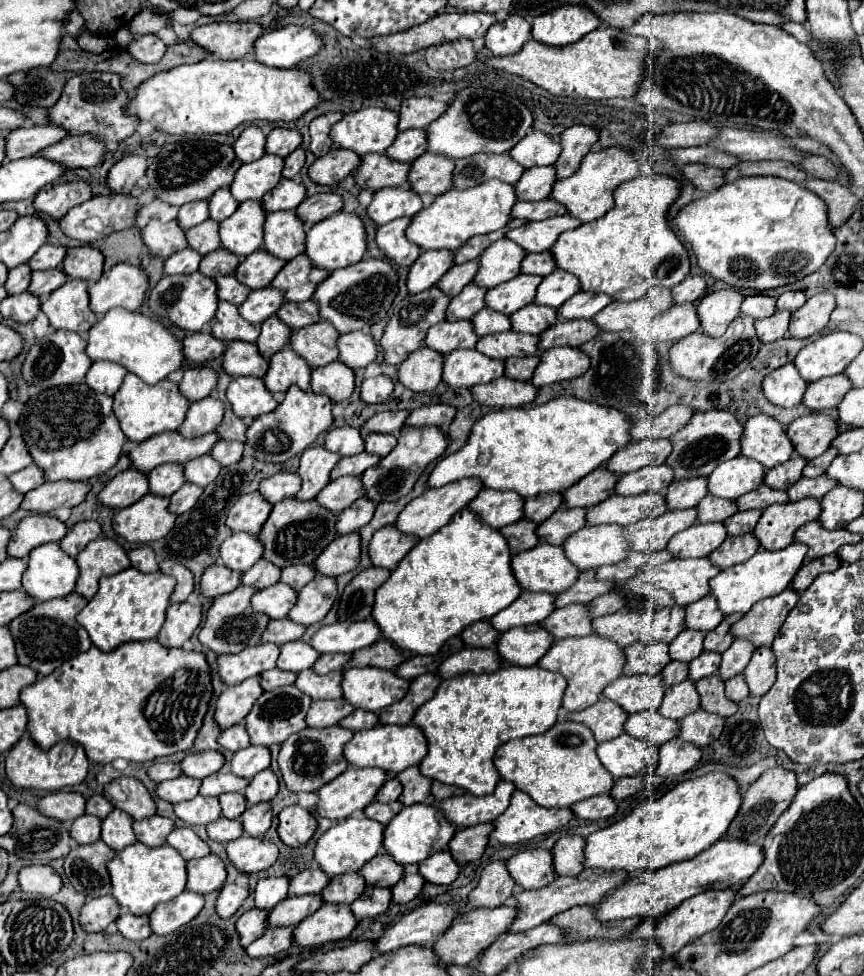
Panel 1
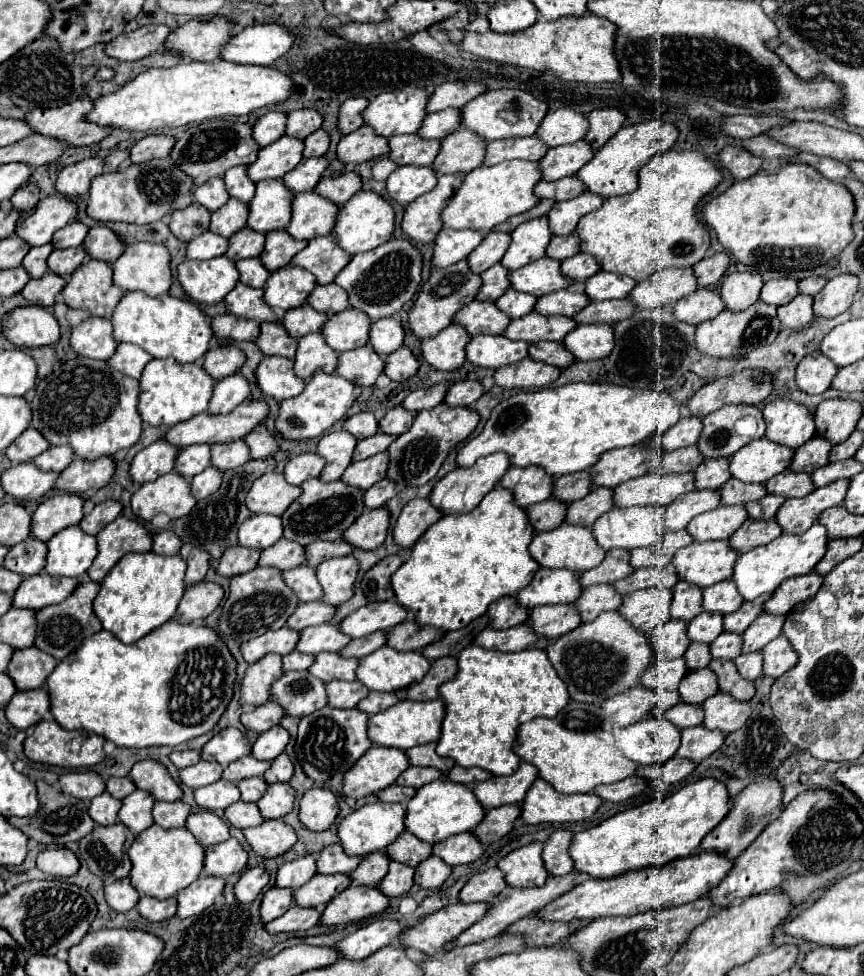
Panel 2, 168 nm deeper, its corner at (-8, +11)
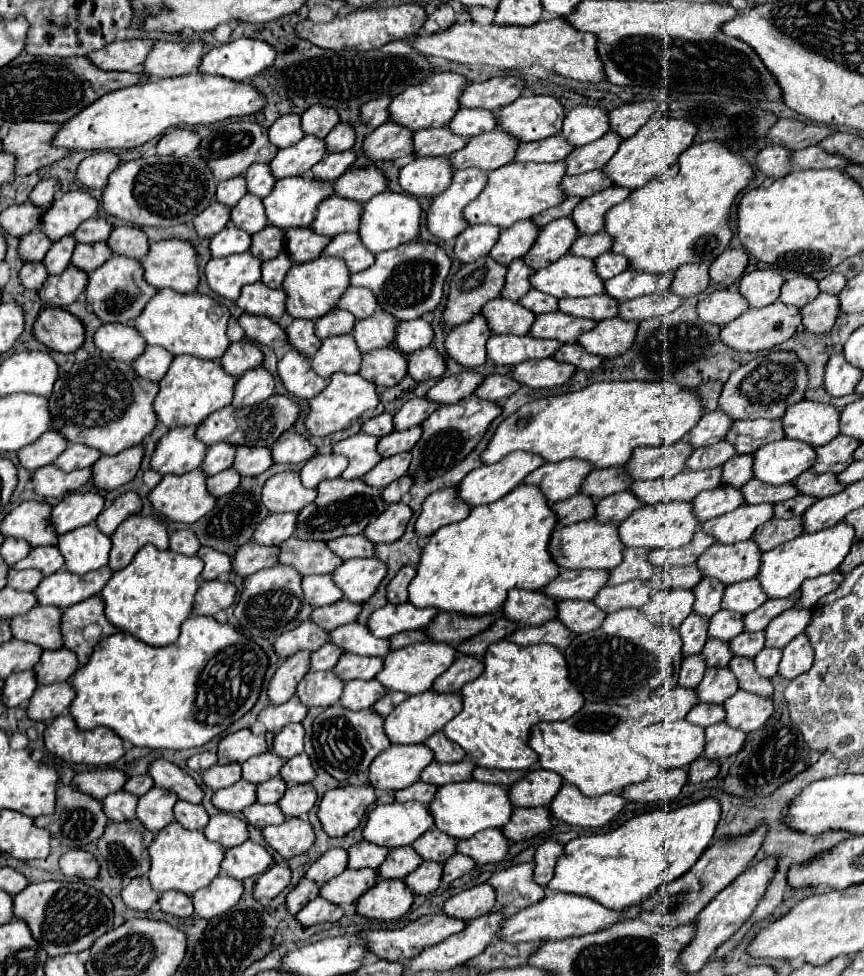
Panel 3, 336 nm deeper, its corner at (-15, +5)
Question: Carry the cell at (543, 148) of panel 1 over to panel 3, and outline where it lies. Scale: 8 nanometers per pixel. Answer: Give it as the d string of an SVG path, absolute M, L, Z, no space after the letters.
M575 107L563 119L561 135L573 147L597 141L605 133L609 133L607 113L595 107Z

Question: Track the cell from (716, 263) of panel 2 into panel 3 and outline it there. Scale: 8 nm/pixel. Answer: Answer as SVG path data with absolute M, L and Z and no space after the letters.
M725 249L709 267L709 277L713 283L719 283L719 285L725 285L729 287L731 283L735 283L745 267L747 267L747 253L743 249Z

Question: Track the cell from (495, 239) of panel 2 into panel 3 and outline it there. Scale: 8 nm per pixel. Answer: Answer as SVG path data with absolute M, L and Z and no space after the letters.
M531 221L515 223L515 227L501 231L501 235L499 235L497 243L493 245L489 257L507 267L513 259L523 257L531 249L537 233L539 233L539 227L535 227Z

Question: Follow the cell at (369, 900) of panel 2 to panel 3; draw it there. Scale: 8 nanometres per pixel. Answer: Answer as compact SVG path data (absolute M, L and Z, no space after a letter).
M383 879L359 897L359 901L355 903L355 913L367 919L393 921L405 915L411 903L413 893L407 891L401 879Z

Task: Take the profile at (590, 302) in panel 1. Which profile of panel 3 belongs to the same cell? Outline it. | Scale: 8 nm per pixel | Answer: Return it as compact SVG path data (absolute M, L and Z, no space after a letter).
M623 271L611 279L605 281L605 293L613 299L627 301L643 295L651 295L657 289L657 277L647 275L647 273L637 273L637 271Z

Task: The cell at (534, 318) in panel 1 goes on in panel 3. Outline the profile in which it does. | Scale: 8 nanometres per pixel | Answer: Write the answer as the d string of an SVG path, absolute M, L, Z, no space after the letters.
M605 293L593 297L579 297L579 299L559 299L559 311L573 317L603 321L607 317L615 317L617 301L609 299L609 295Z

